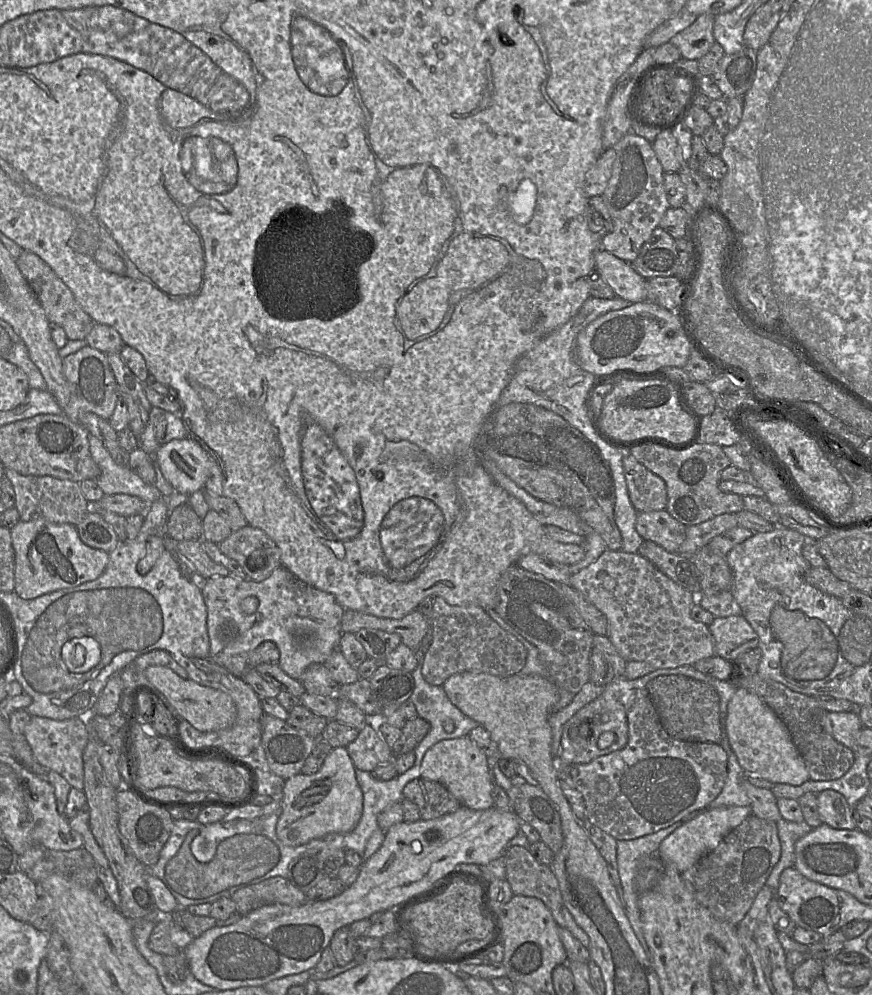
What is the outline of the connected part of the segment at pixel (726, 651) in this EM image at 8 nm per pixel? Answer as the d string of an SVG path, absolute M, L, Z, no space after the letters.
M742 615L715 617L709 629L715 644L715 656L734 662L744 652L758 647L758 634Z

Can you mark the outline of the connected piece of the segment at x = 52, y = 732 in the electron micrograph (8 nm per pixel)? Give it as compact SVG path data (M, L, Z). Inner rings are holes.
M33 716L23 734L39 764L59 773L71 787L84 789L83 753L90 739L90 724L85 717L57 721Z

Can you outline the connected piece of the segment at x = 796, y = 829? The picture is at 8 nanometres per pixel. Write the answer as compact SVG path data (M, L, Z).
M781 818L776 824L781 845L781 856L766 881L766 886L771 888L773 892L776 892L779 887L781 873L785 869L793 867L795 864L796 842L812 830L812 827L810 827L805 821L795 823Z

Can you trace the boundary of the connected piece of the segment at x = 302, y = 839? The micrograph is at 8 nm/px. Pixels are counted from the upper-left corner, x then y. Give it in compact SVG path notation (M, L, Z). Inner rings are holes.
M337 747L331 750L316 773L299 773L285 780L282 813L276 824L278 839L286 846L295 847L332 833L353 831L363 811L363 793L355 769L347 748Z

